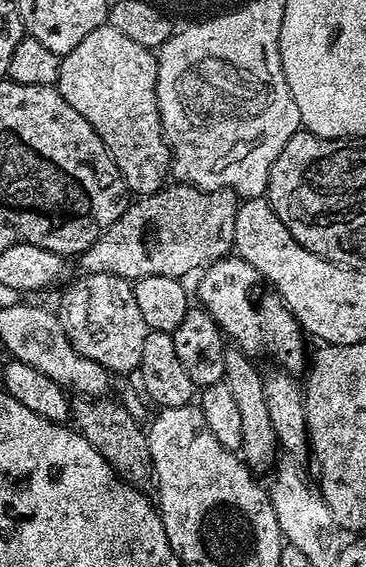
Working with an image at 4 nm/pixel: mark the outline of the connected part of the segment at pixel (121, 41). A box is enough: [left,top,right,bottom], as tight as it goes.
[55,23,172,197]

